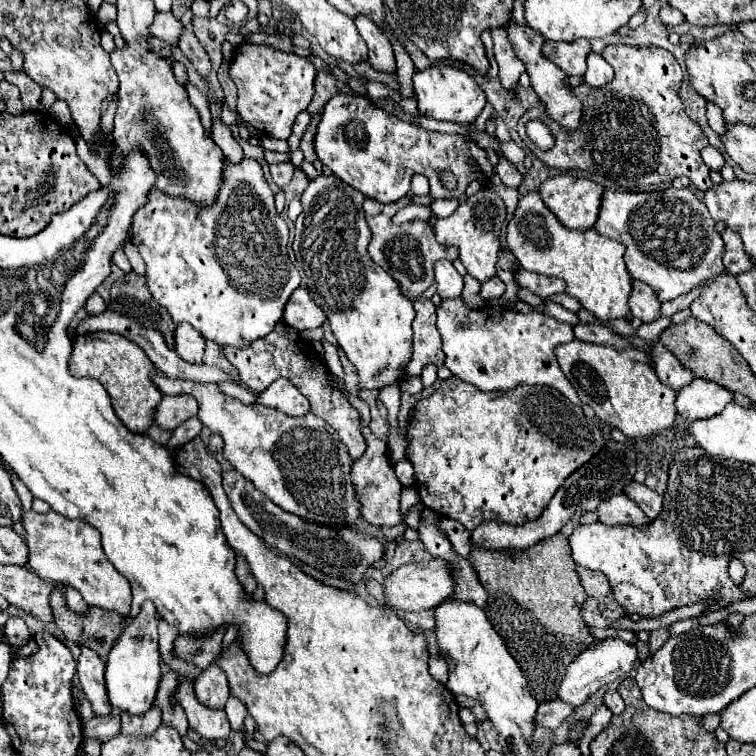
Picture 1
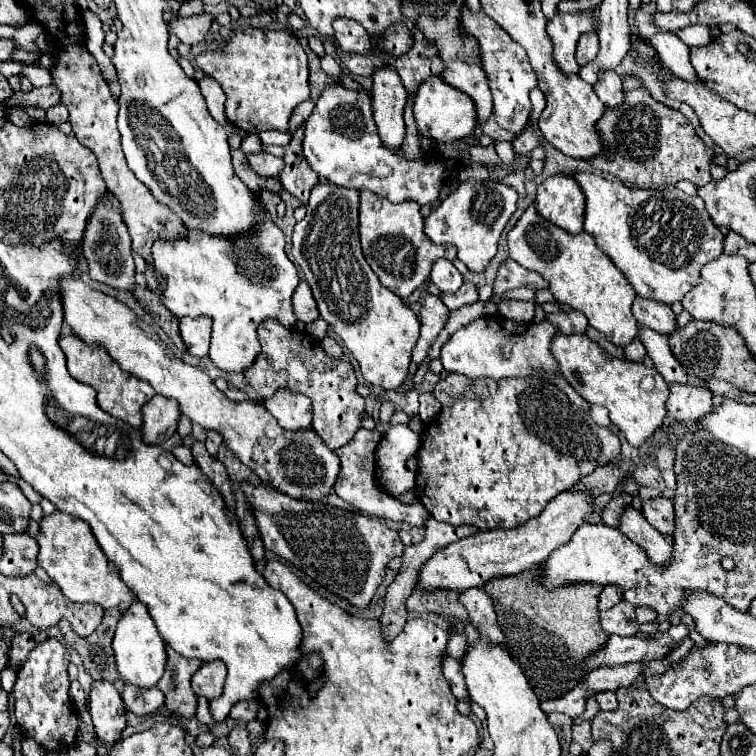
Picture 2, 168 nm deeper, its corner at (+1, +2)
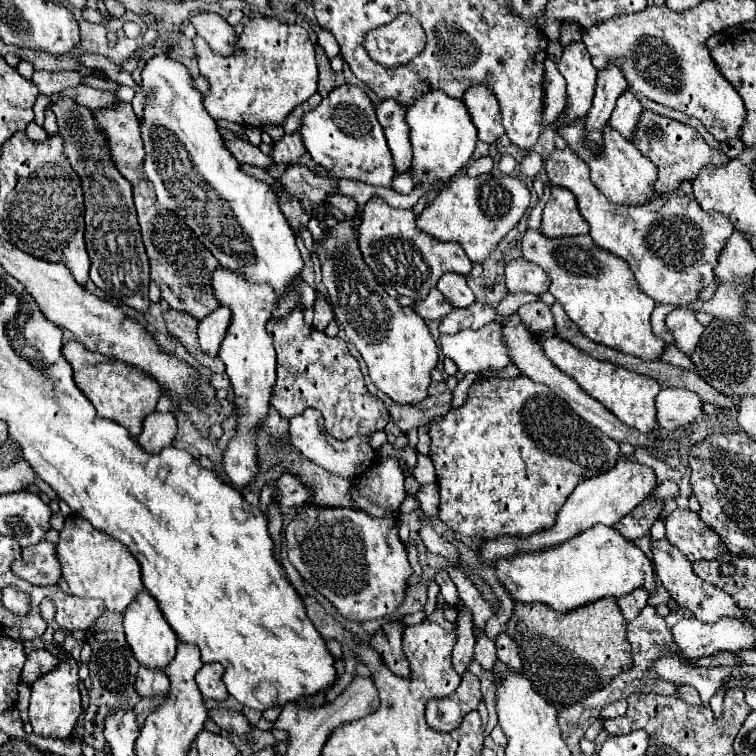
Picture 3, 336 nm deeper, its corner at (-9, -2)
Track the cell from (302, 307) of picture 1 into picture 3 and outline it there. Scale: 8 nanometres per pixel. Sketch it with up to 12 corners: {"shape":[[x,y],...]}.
{"shape":[[320,294],[314,302],[314,328],[324,330],[334,314]]}

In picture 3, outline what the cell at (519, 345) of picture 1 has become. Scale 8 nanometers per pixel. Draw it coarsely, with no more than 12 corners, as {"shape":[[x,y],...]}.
{"shape":[[500,324],[440,334],[464,374],[510,364]]}

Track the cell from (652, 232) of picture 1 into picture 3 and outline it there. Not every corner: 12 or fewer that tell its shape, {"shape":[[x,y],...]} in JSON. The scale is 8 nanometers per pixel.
{"shape":[[554,148],[594,242],[656,304],[686,306],[734,232],[724,214],[664,194],[612,206],[586,162]]}

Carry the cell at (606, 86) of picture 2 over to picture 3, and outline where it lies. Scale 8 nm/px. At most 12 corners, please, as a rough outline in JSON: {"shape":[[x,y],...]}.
{"shape":[[628,90],[610,116],[610,126],[632,142],[642,104]]}

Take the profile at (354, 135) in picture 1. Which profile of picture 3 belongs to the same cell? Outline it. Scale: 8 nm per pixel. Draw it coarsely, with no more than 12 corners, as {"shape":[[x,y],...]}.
{"shape":[[362,88],[304,114],[312,160],[338,180],[390,186],[392,154]]}

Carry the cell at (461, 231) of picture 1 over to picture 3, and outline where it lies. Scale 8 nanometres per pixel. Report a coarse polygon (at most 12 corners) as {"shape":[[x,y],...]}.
{"shape":[[454,176],[416,226],[484,262],[530,204],[518,178]]}

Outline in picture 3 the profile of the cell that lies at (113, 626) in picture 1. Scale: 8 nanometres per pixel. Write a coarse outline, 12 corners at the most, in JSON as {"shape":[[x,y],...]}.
{"shape":[[122,614],[96,620],[90,706],[82,740],[106,746],[104,722],[112,710],[140,702],[136,662],[122,630]]}

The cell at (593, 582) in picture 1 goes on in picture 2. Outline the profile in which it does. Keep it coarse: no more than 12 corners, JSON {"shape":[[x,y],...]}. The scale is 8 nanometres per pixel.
{"shape":[[608,584],[602,588],[600,610],[622,600],[622,588]]}

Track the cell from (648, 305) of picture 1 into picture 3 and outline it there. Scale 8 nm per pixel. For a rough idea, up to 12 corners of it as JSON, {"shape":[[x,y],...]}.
{"shape":[[688,308],[672,310],[666,326],[674,344],[692,354],[704,326]]}

